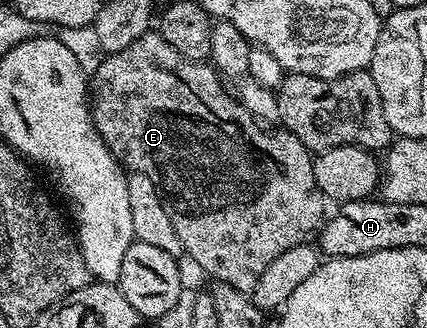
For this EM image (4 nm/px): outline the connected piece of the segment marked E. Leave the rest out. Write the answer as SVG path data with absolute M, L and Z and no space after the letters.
M147 34L124 50L109 53L105 59L106 61L95 70L94 76L92 72L92 115L94 123L98 126L98 132L102 135L102 141L106 143L108 150L118 159L123 169L148 174L148 178L152 178L152 182L158 187L162 199L166 202L168 214L176 226L176 234L180 234L183 253L187 257L190 255L208 275L215 276L216 281L231 284L245 294L253 293L260 274L264 274L264 270L268 270L268 266L272 266L272 262L276 262L276 258L280 258L284 250L303 243L307 239L306 235L314 227L317 229L323 219L324 197L322 191L318 189L316 164L310 149L303 146L300 138L296 138L292 132L277 130L278 132L266 133L262 129L265 127L255 120L241 99L233 95L230 97L222 89L223 77L213 63L193 60L180 54L172 46L168 46L168 42L161 34Z

